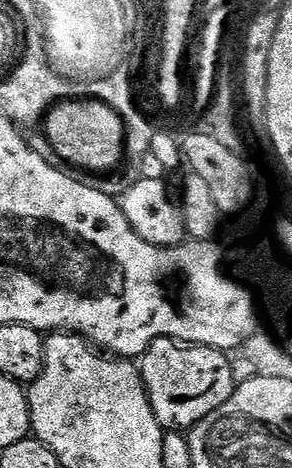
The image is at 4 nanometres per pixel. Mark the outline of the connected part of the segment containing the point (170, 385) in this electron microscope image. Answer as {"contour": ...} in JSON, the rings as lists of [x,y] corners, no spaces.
{"contour":[[[159,338],[148,345],[139,359],[140,375],[144,378],[144,387],[148,393],[150,404],[154,408],[154,416],[168,432],[188,432],[198,425],[210,412],[222,408],[232,398],[237,384],[231,372],[229,355],[212,346],[185,344],[175,338]]]}

